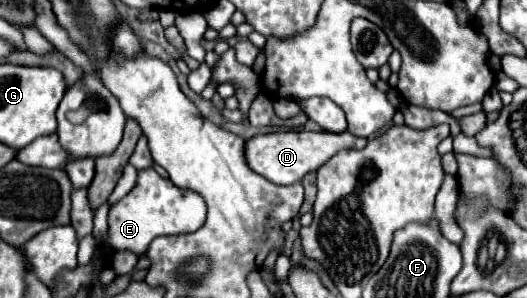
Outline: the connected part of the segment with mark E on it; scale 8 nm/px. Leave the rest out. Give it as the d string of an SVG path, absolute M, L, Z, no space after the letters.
M154 168L140 170L136 186L114 206L118 208L110 208L108 213L109 236L108 244L102 248L104 252L102 266L110 262L110 256L116 250L132 250L136 254L144 254L148 250L148 244L156 236L194 232L206 220L204 198L198 192L192 192L188 188L174 186L168 178L162 178Z

